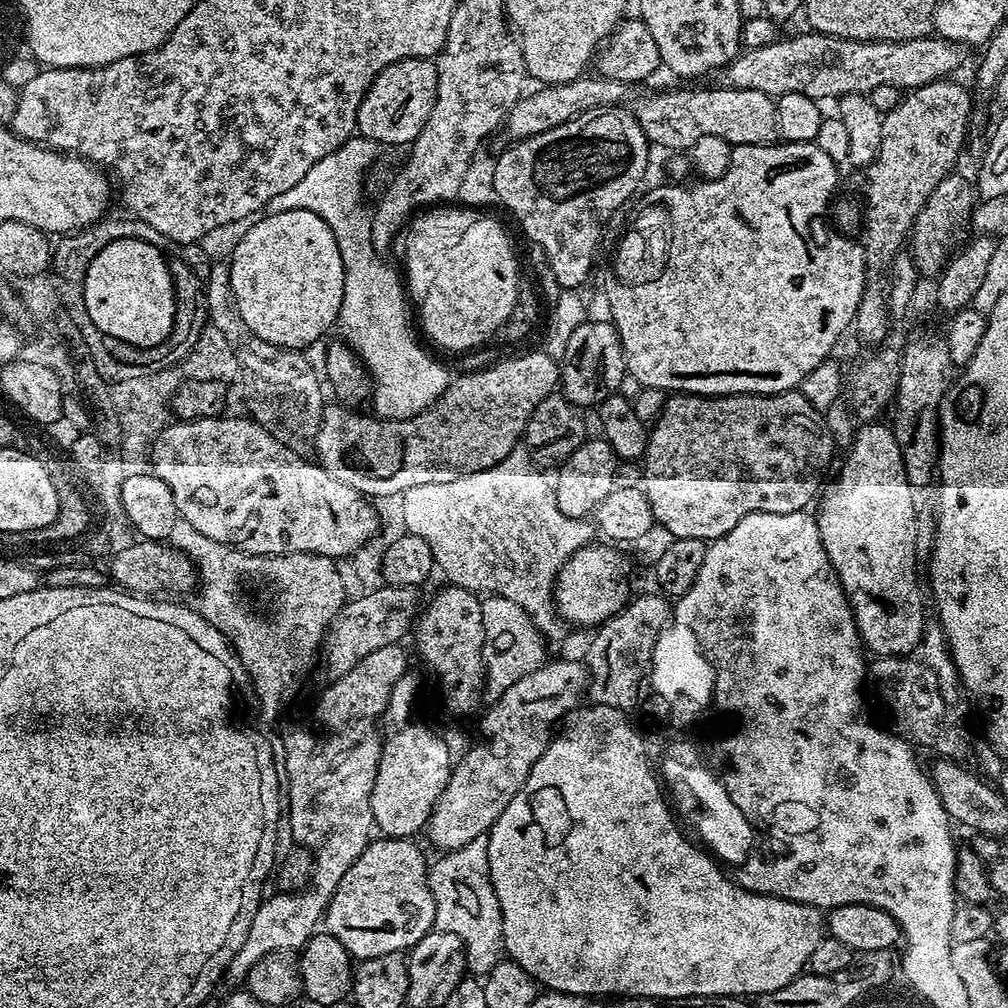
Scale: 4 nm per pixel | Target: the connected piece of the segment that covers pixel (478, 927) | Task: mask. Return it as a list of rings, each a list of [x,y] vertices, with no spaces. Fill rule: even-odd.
[[[487,835],[466,842],[453,852],[444,852],[428,869],[430,894],[434,894],[434,928],[446,934],[458,934],[466,950],[467,971],[473,977],[483,978],[501,959],[504,952],[502,914],[496,891],[490,878]]]

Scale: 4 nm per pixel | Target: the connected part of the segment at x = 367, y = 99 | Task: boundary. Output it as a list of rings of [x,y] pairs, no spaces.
[[[431,59],[399,60],[386,66],[386,70],[374,78],[370,90],[362,98],[362,106],[358,106],[356,132],[381,146],[411,145],[418,138],[422,126],[426,126],[430,110],[434,110],[437,86],[436,65]]]

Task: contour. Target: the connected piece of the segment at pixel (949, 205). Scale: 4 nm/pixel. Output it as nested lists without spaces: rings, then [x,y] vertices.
[[[950,174],[946,178],[942,178],[942,182],[938,182],[938,186],[934,186],[934,194],[930,194],[930,198],[926,198],[926,206],[922,206],[912,227],[910,255],[916,264],[916,269],[924,278],[939,277],[940,273],[944,271],[945,264],[948,263],[957,247],[956,235],[960,232],[960,224],[969,223],[973,207],[978,200],[973,181],[956,175]]]

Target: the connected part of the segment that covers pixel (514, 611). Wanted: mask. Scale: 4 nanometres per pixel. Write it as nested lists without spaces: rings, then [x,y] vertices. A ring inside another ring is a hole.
[[[488,594],[481,599],[480,605],[482,606],[482,626],[486,630],[486,638],[484,639],[486,688],[487,691],[492,691],[492,694],[499,694],[505,692],[510,686],[514,686],[520,678],[526,678],[526,674],[538,670],[545,664],[544,643],[546,643],[546,637],[537,628],[532,616],[526,614],[526,610],[522,610],[522,606],[518,606],[518,602],[510,602],[510,598]]]

